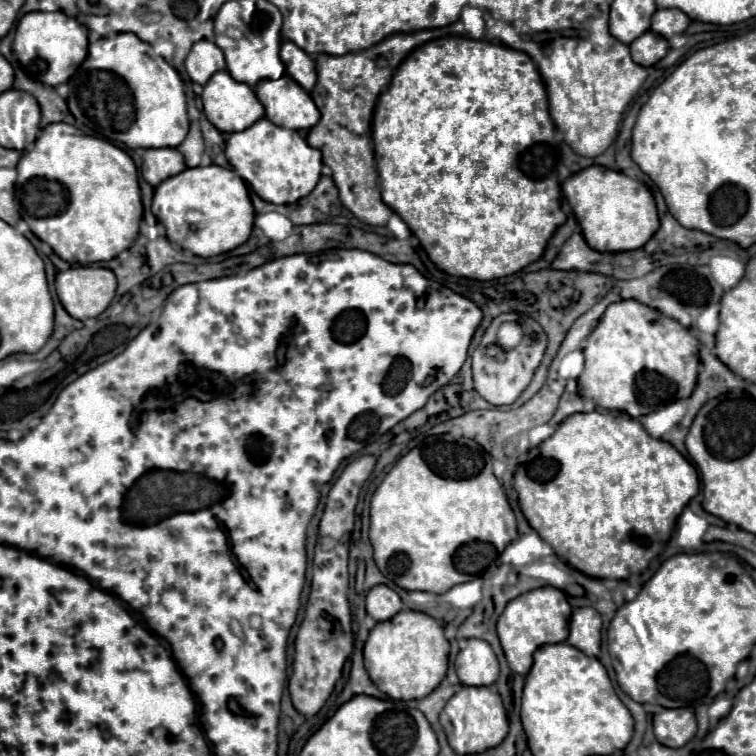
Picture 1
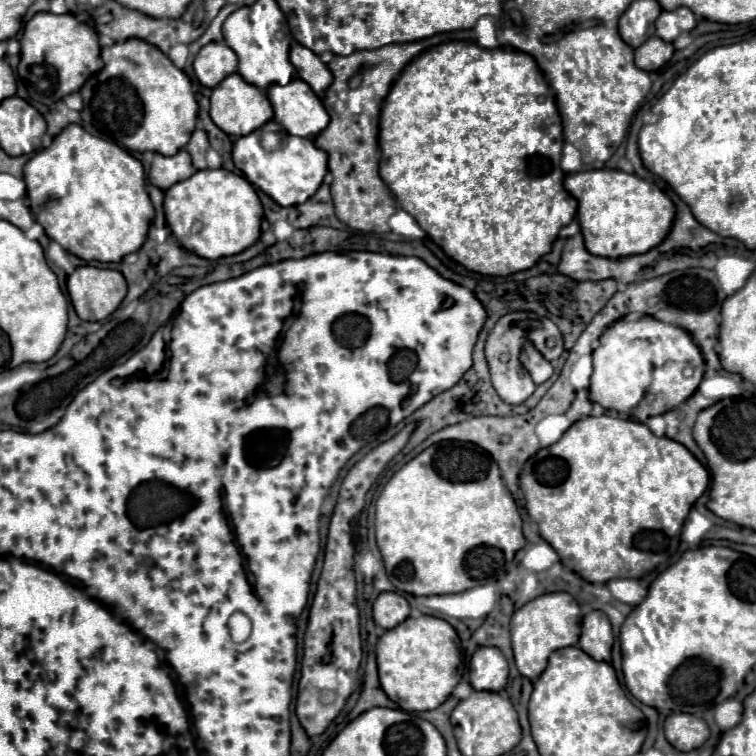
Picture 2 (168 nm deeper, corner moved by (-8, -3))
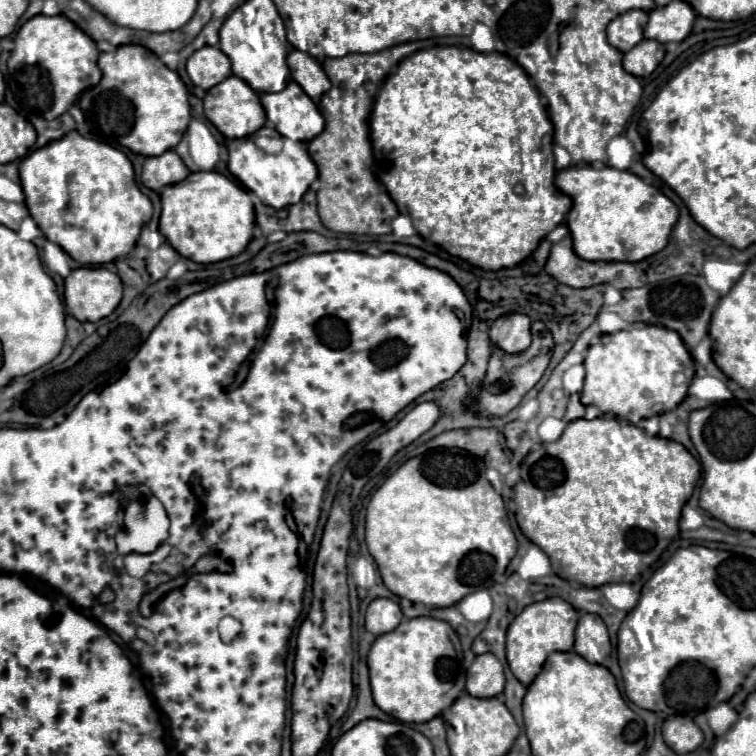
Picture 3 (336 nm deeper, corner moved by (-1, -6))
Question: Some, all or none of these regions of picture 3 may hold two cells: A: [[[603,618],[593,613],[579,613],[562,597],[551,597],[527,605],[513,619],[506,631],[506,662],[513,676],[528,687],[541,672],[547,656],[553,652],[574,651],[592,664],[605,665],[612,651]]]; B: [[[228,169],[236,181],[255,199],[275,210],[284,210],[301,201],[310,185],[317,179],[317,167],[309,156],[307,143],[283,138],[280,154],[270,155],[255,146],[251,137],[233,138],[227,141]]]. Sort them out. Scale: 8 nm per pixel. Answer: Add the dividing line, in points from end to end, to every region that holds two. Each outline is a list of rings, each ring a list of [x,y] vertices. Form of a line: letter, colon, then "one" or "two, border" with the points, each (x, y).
A: two, border (580, 614), (575, 626), (574, 650)
B: one

